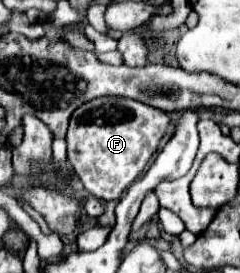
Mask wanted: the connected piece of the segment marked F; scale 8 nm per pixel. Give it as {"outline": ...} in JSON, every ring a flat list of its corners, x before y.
{"outline":[[111,96,95,98,79,106,71,116,67,130,67,160,87,192,99,200,117,202,145,170,169,126,171,118,167,112,143,102]]}

